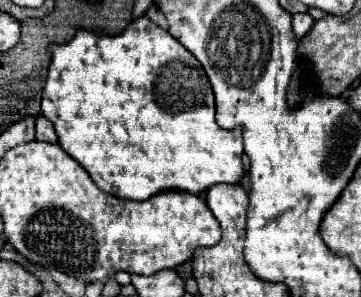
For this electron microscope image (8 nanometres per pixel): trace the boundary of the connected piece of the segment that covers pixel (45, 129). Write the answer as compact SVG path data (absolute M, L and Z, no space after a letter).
M43 115L37 117L37 137L35 137L35 139L39 139L39 141L49 141L49 143L57 143L55 129L53 129L53 125L51 125Z

